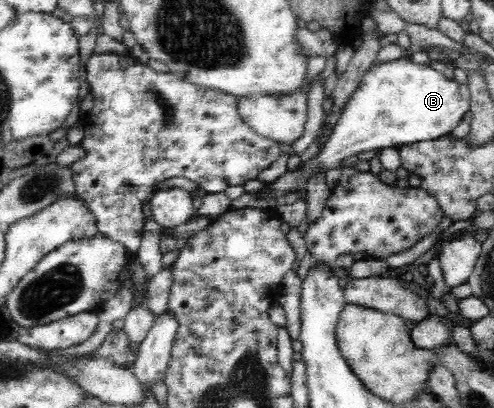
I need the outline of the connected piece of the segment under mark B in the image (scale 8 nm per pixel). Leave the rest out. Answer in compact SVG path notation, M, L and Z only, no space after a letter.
M403 57L374 64L347 99L339 119L336 119L327 141L320 145L317 154L301 161L293 170L286 170L277 180L266 183L263 190L251 193L251 196L282 202L285 195L304 190L317 172L341 168L343 161L352 155L429 141L449 134L469 109L467 85L454 79L448 80L429 64L416 64L411 58Z

